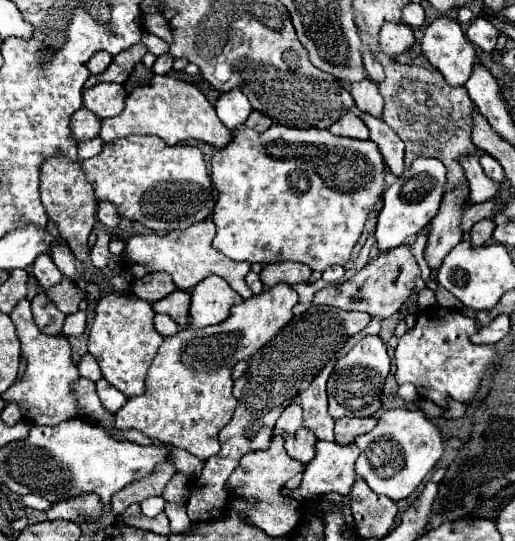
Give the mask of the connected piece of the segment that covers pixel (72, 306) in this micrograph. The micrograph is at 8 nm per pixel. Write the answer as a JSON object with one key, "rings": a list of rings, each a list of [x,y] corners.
{"rings":[[[64,279],[64,283],[52,287],[52,291],[46,291],[46,295],[56,303],[56,307],[60,311],[66,311],[66,315],[76,313],[80,301],[84,299],[84,291],[80,291],[78,287],[72,287],[72,283],[68,283],[68,279]]]}

